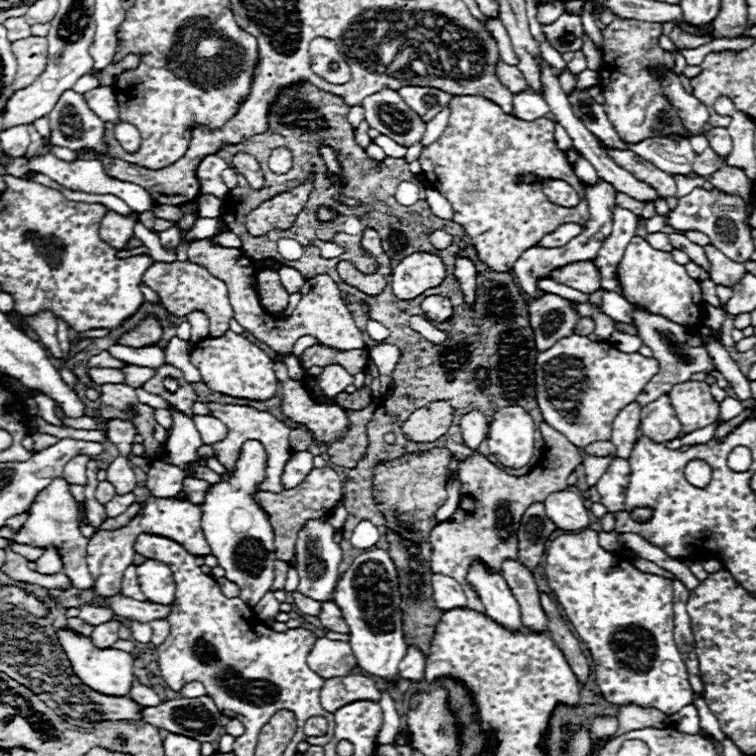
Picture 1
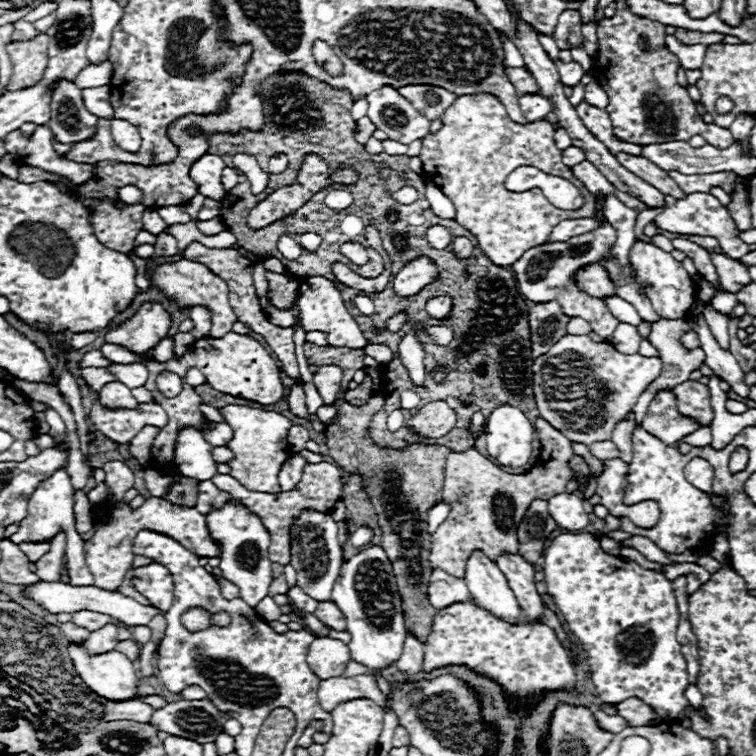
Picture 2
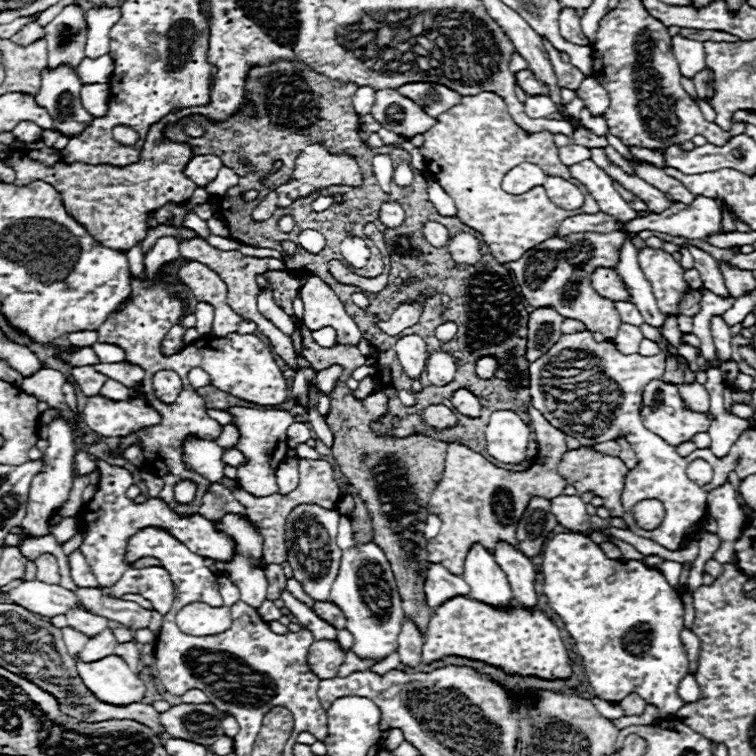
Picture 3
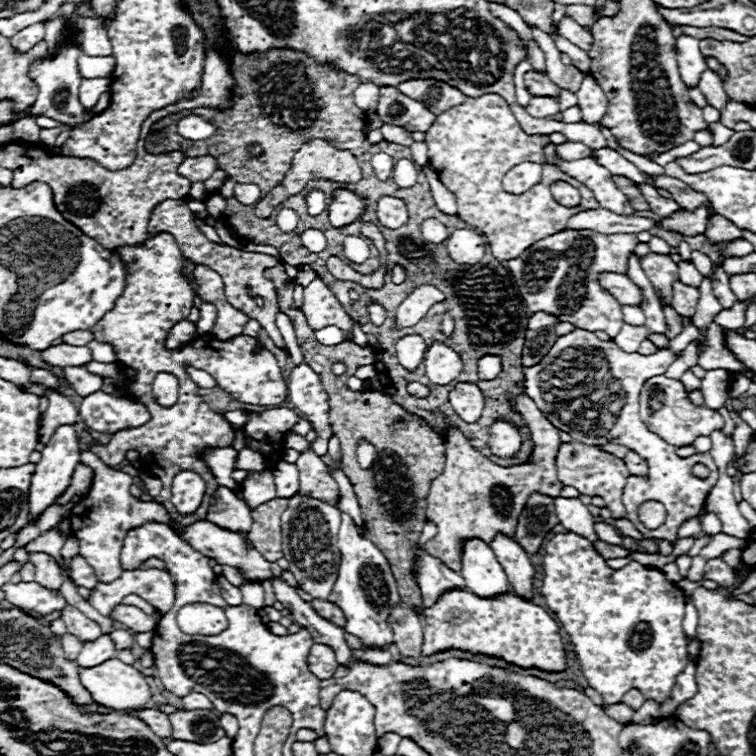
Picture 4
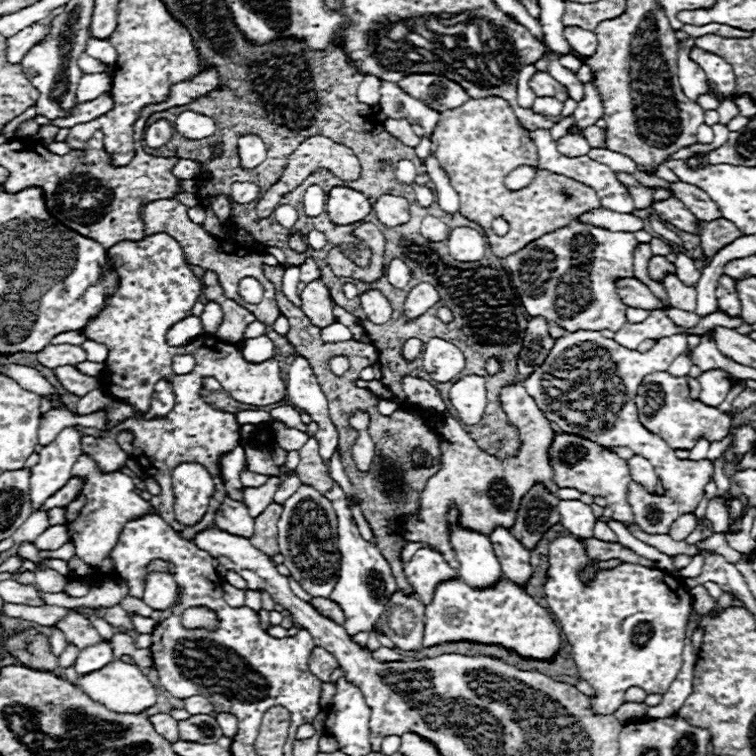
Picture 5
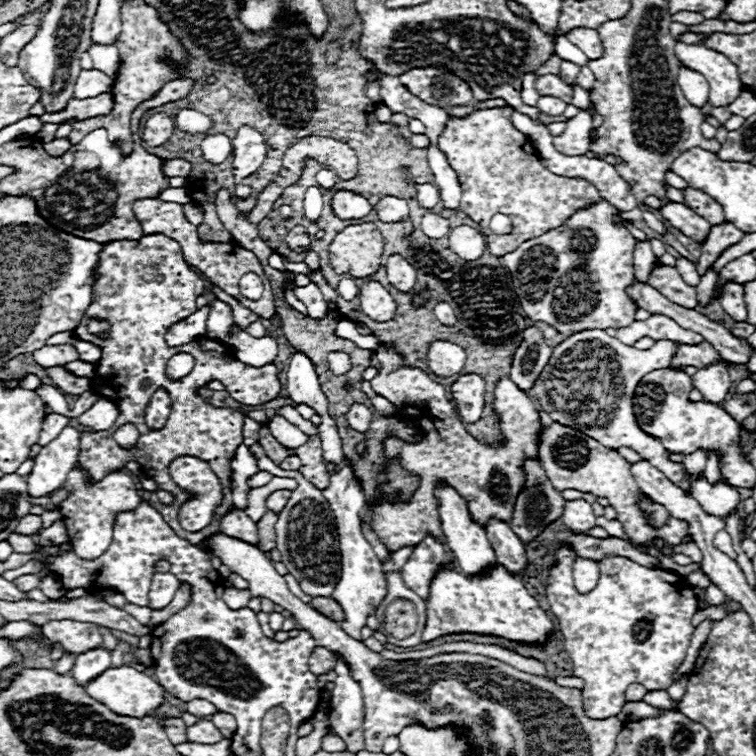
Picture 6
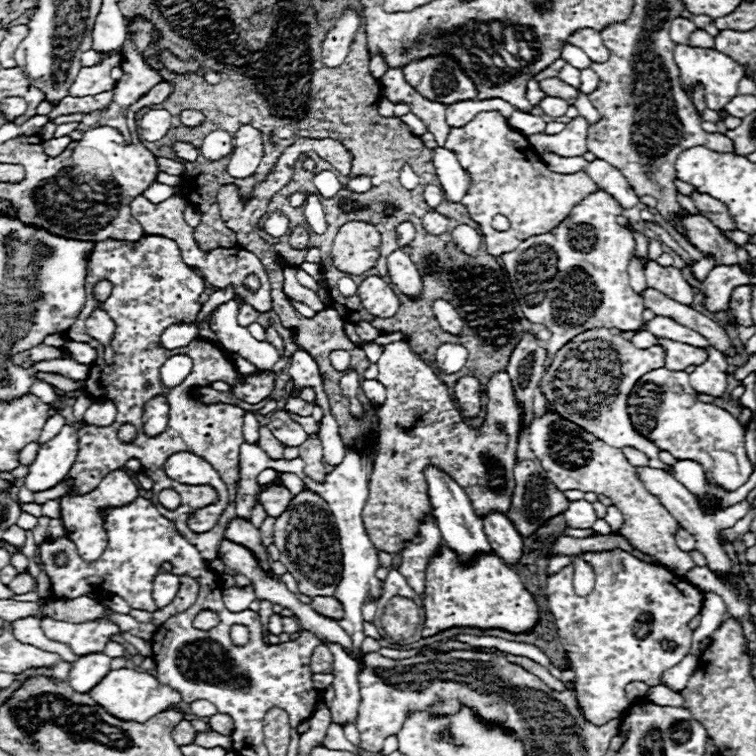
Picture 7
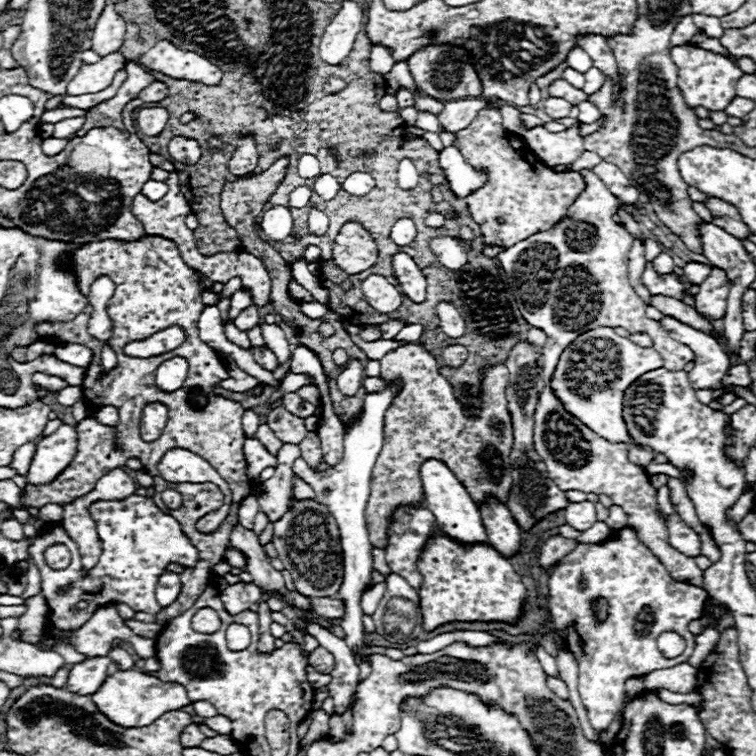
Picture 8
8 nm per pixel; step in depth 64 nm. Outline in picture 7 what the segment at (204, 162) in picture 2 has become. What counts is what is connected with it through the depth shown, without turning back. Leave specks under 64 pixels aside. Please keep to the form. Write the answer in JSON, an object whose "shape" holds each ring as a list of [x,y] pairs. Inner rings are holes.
{"shape":[[[156,158],[156,164],[162,172],[172,174],[172,176],[182,176],[182,172],[184,172],[184,164],[176,162],[176,160],[170,160],[170,158]]]}

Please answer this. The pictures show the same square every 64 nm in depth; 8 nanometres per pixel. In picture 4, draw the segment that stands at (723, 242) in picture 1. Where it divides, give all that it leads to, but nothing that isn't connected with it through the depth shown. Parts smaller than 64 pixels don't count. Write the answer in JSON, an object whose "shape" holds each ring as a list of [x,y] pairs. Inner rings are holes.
{"shape":[[[604,208],[596,210],[586,210],[568,220],[566,228],[580,228],[580,230],[596,230],[604,234],[614,234],[614,232],[642,232],[656,226],[654,220],[650,218],[640,218],[640,216],[620,216]],[[698,208],[696,212],[678,212],[676,216],[672,218],[662,218],[660,226],[664,230],[676,230],[676,232],[682,232],[682,234],[688,234],[688,236],[694,236],[694,234],[702,234],[704,228],[706,228],[706,222],[710,220],[712,216],[708,216],[708,212],[704,208]]]}

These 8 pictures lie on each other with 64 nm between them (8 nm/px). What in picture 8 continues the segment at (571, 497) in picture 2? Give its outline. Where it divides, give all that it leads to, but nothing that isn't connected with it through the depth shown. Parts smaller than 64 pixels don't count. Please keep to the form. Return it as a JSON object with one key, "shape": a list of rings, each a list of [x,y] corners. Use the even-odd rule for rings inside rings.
{"shape":[[[578,502],[578,504],[568,504],[566,508],[566,522],[584,532],[588,530],[594,522],[596,522],[596,510],[594,510],[594,502]]]}

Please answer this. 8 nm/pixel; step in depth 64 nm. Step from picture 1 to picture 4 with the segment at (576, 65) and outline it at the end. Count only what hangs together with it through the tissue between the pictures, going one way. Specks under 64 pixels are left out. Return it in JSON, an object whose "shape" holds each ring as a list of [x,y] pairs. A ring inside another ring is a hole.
{"shape":[[[528,24],[528,28],[532,30],[532,36],[536,38],[536,44],[544,50],[544,56],[546,56],[546,74],[550,76],[550,80],[556,86],[560,86],[560,88],[570,90],[570,92],[576,94],[578,88],[580,88],[580,84],[582,84],[582,80],[584,80],[582,72],[576,66],[566,66],[566,64],[560,62],[560,54],[562,52],[556,48],[556,44],[552,42],[552,38],[546,32],[542,32],[542,30],[538,30],[536,26],[530,26],[530,24]]]}

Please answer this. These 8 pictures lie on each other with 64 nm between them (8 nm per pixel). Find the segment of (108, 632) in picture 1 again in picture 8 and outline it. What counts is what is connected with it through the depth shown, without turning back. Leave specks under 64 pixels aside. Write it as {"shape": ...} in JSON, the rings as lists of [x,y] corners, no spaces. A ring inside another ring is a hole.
{"shape":[[[88,658],[80,664],[74,664],[68,674],[66,688],[78,696],[94,694],[106,680],[106,668],[110,658]]]}

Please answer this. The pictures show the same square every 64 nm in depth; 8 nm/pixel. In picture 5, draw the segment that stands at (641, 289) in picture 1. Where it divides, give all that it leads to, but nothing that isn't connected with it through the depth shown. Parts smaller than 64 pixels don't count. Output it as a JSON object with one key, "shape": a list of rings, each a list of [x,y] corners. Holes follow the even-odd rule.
{"shape":[[[654,256],[654,258],[650,260],[648,272],[650,272],[652,280],[662,280],[668,272],[676,272],[676,266],[670,264],[664,256]]]}

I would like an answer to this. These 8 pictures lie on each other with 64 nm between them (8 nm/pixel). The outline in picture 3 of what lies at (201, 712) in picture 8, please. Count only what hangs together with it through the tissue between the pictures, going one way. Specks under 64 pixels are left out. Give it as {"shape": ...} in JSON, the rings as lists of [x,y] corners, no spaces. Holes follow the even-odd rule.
{"shape":[[[188,690],[184,696],[182,696],[182,702],[184,704],[208,704],[208,696],[200,690]]]}

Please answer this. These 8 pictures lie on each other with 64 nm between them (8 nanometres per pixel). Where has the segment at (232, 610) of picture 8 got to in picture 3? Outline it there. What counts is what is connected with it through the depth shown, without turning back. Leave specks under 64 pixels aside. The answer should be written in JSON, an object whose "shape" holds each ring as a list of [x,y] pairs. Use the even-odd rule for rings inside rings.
{"shape":[[[218,576],[218,584],[220,584],[220,596],[222,596],[226,606],[232,606],[232,604],[236,604],[240,600],[240,590],[226,576]]]}

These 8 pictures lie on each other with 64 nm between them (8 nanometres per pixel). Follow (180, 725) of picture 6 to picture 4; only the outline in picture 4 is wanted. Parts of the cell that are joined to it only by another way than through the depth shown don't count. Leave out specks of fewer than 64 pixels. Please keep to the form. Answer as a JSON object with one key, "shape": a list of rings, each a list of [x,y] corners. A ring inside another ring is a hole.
{"shape":[[[142,708],[142,710],[132,710],[128,712],[132,716],[140,716],[150,728],[152,732],[156,732],[162,738],[170,738],[172,736],[172,724],[168,720],[168,714],[160,712],[160,710],[152,710],[152,708]]]}

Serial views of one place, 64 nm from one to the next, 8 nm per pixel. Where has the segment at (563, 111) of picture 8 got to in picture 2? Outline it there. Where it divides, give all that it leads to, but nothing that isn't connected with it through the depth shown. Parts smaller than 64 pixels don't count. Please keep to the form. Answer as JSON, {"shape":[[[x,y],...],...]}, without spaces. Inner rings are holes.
{"shape":[[[524,94],[524,96],[520,96],[520,108],[522,108],[524,116],[530,122],[542,120],[542,118],[546,118],[548,112],[552,112],[550,100],[540,96],[540,94]]]}

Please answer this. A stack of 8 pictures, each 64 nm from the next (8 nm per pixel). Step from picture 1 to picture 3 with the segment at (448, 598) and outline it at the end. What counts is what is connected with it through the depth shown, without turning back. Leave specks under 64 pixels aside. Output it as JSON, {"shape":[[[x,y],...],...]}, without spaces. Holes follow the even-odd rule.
{"shape":[[[434,562],[428,564],[428,572],[424,580],[424,594],[426,594],[426,602],[430,604],[430,608],[436,608],[448,598],[458,596],[458,594],[468,596],[468,592],[470,588],[462,576],[448,572],[442,564],[434,564]]]}

